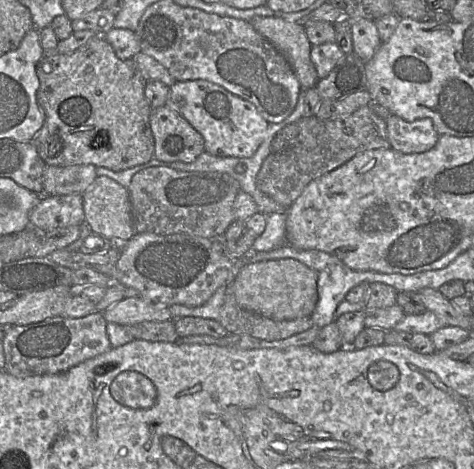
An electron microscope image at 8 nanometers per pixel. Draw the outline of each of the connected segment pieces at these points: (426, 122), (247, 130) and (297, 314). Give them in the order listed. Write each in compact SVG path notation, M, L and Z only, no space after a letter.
M390 114L385 121L390 147L401 153L428 151L435 146L440 136L429 118L407 122L397 115Z
M208 80L177 81L170 86L168 103L203 136L205 152L220 157L251 157L264 141L269 122L248 100Z
M291 258L264 260L238 266L230 290L241 308L278 321L309 317L318 301L315 272Z

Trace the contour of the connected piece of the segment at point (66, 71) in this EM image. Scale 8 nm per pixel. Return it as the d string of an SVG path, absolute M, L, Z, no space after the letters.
M95 36L71 53L46 53L37 64L40 87L37 102L45 120L33 140L37 151L50 166L93 164L122 171L149 162L155 154L150 127L152 108L145 96L147 78L133 59L121 60L103 36Z

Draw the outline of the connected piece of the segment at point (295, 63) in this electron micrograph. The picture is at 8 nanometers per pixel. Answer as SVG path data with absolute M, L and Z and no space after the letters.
M261 16L254 17L249 22L286 57L300 82L301 89L308 90L316 86L319 77L310 58L312 44L306 36L303 24Z

